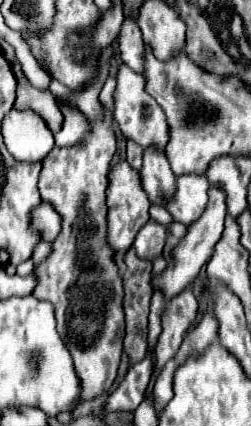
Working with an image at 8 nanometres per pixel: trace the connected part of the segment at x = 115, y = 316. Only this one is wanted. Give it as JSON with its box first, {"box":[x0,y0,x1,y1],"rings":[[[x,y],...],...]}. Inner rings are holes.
{"box":[34,109,124,399],"rings":[[[104,109],[102,121],[90,121],[92,131],[90,135],[72,147],[54,147],[48,157],[44,159],[44,169],[40,173],[40,193],[46,203],[52,203],[56,211],[62,215],[62,231],[52,241],[52,253],[50,257],[36,265],[34,273],[38,275],[38,285],[34,289],[34,297],[42,301],[50,301],[56,311],[58,321],[58,333],[68,345],[74,367],[80,377],[80,399],[94,399],[102,391],[110,389],[116,371],[120,365],[122,355],[122,339],[124,339],[124,289],[122,289],[122,275],[116,267],[116,261],[112,259],[112,249],[106,243],[106,189],[108,189],[108,173],[110,163],[116,153],[116,139],[112,129],[112,115]]]}

